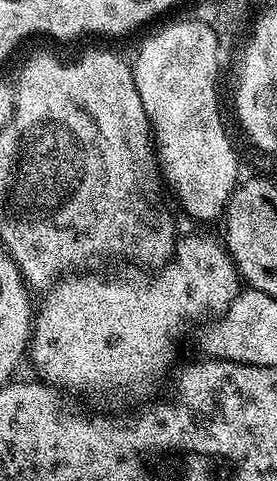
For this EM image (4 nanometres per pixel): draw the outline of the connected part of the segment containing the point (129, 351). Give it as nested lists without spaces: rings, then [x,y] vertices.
[[[195,233],[192,237],[178,238],[175,247],[175,256],[158,270],[156,277],[151,277],[148,281],[114,281],[111,277],[102,277],[95,271],[79,271],[74,275],[64,275],[42,294],[43,302],[38,302],[37,312],[33,317],[31,326],[31,339],[29,342],[29,361],[36,369],[38,380],[68,394],[75,393],[116,393],[119,397],[147,397],[151,393],[151,388],[162,379],[167,373],[167,368],[171,365],[171,360],[175,357],[175,336],[186,327],[190,321],[202,322],[204,319],[214,319],[219,314],[224,313],[231,305],[231,300],[241,291],[241,278],[239,270],[235,268],[235,260],[231,258],[227,251],[226,244],[215,237],[210,237],[207,233]]]

